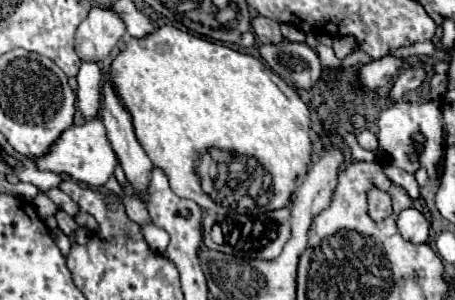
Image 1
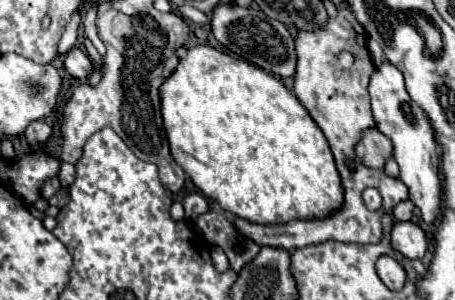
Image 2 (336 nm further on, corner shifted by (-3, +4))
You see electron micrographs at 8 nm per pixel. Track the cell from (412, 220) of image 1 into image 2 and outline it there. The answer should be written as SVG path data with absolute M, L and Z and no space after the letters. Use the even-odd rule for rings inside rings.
M395 222L391 232L391 246L405 258L417 260L423 258L427 252L427 238L425 232L413 222Z

